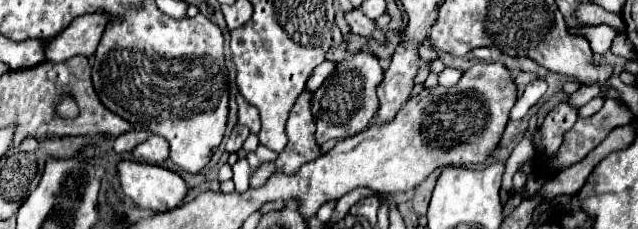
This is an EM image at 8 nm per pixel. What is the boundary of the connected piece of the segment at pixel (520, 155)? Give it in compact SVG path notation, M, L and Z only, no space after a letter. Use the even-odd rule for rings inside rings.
M532 116L529 120L528 128L523 139L513 150L512 154L506 161L506 168L502 177L502 185L500 190L500 196L502 198L503 206L508 200L508 191L512 188L512 180L514 174L518 171L522 164L534 159L535 151L532 146L532 139L534 133L538 130L538 122L536 118Z

